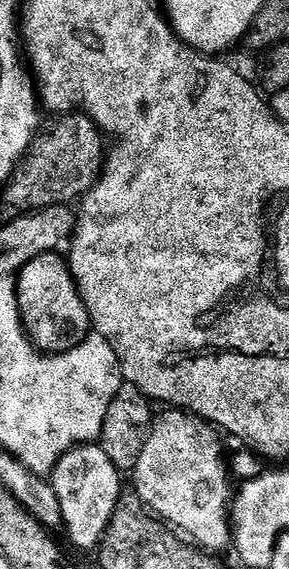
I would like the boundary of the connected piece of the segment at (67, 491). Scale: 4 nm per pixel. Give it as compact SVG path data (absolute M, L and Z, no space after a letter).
M97 443L80 444L58 460L52 473L52 483L60 502L64 529L76 547L94 550L102 543L102 535L124 491L122 476L112 458L108 458L108 454L104 454Z

